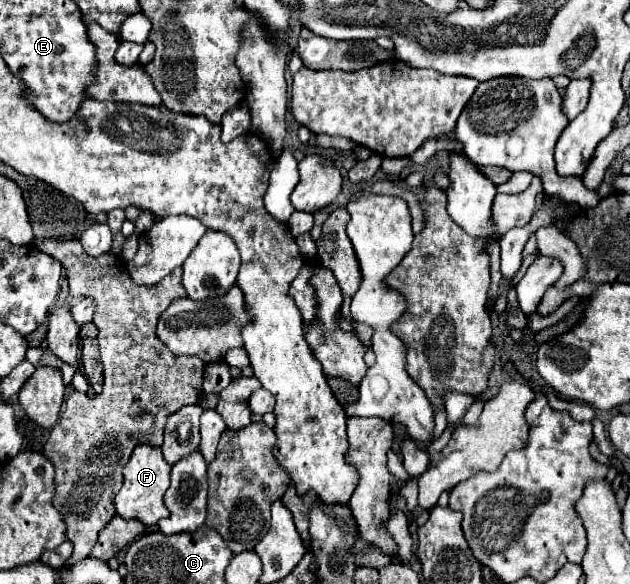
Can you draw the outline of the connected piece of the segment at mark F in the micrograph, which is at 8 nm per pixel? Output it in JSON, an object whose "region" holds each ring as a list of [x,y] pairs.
{"region":[[[138,445],[124,467],[124,485],[114,499],[116,513],[122,519],[138,519],[144,525],[156,525],[162,517],[168,515],[168,509],[164,507],[162,501],[168,485],[170,485],[170,465],[164,461],[162,451],[158,447]]]}

